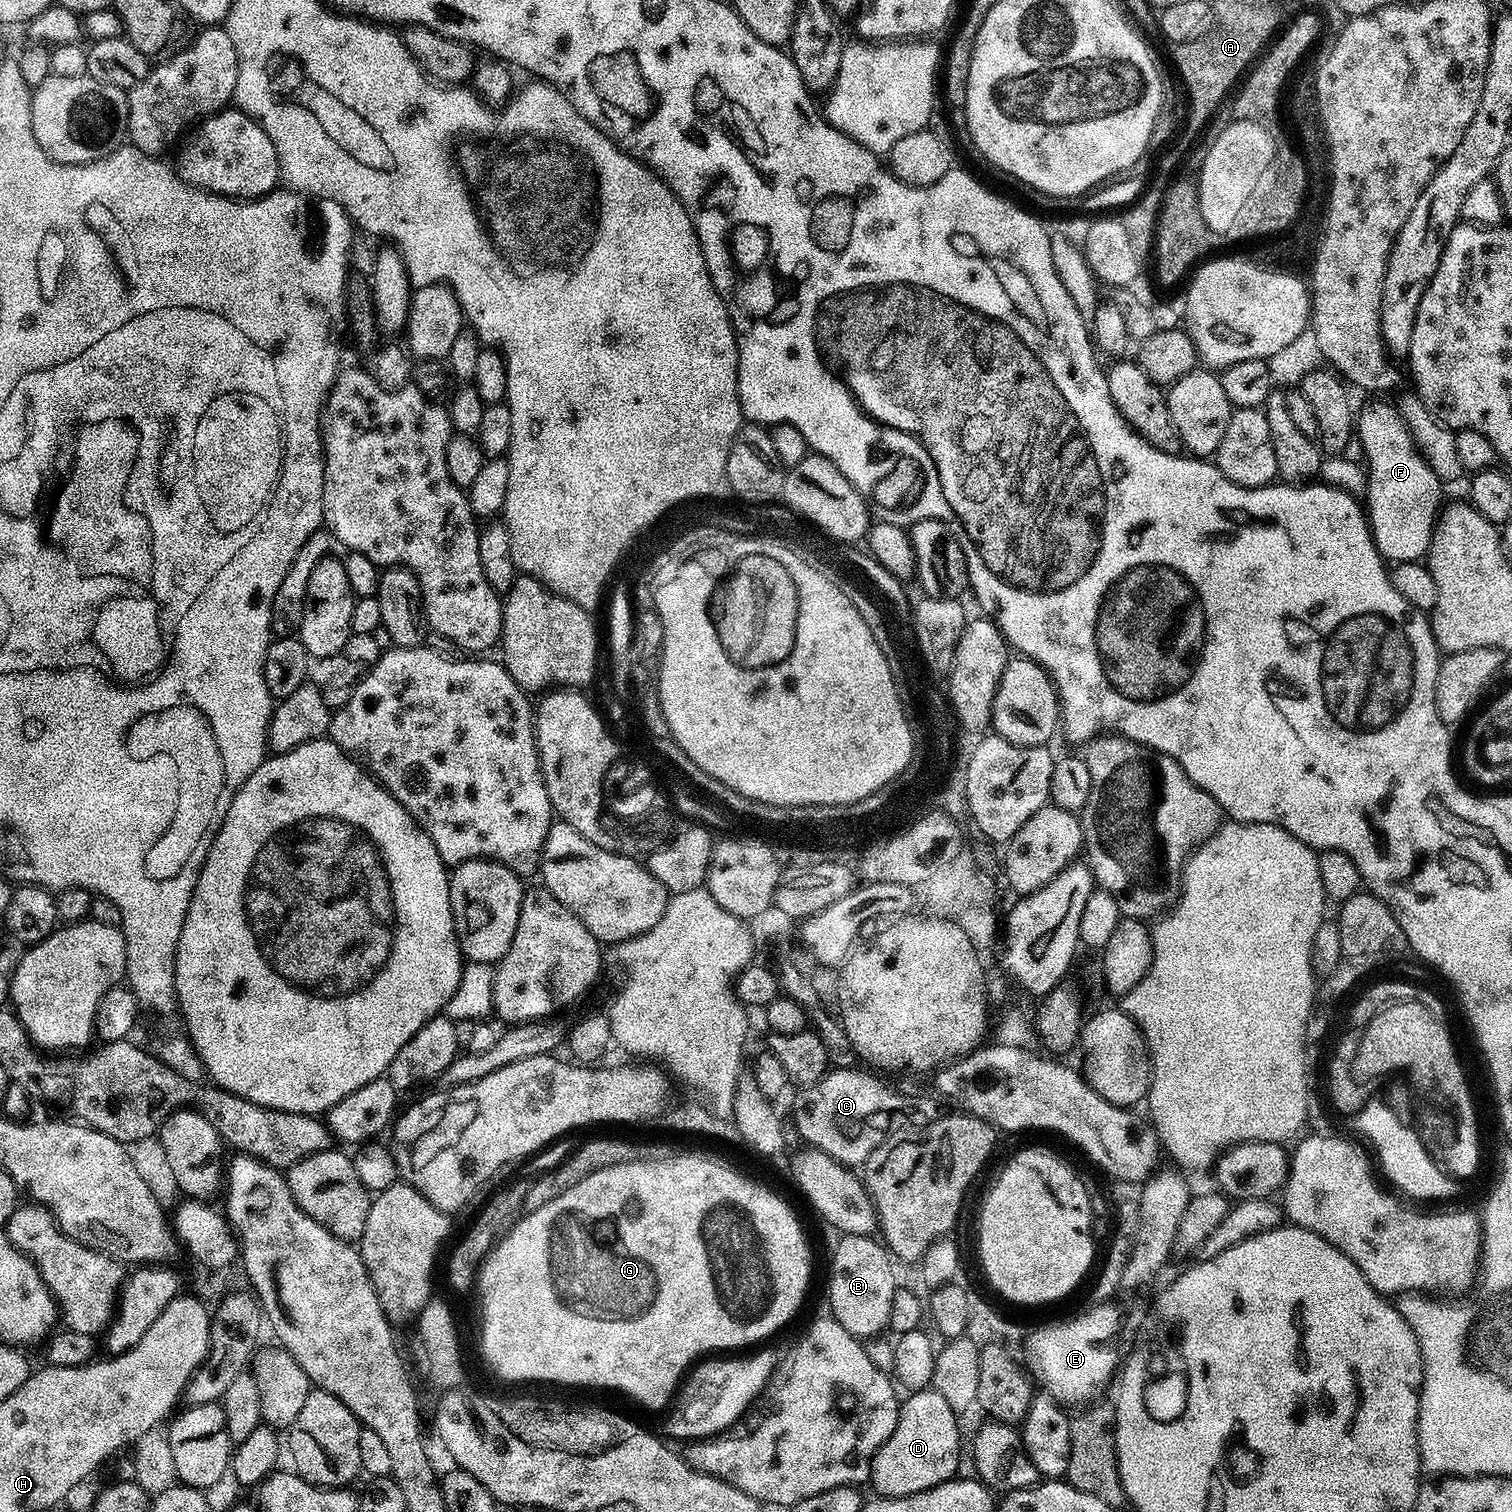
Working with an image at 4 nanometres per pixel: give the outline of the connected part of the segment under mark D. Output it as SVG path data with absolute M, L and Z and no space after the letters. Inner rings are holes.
M935 1390L915 1392L903 1401L898 1430L874 1461L874 1485L881 1497L911 1500L957 1479L960 1468L960 1426L949 1402Z

